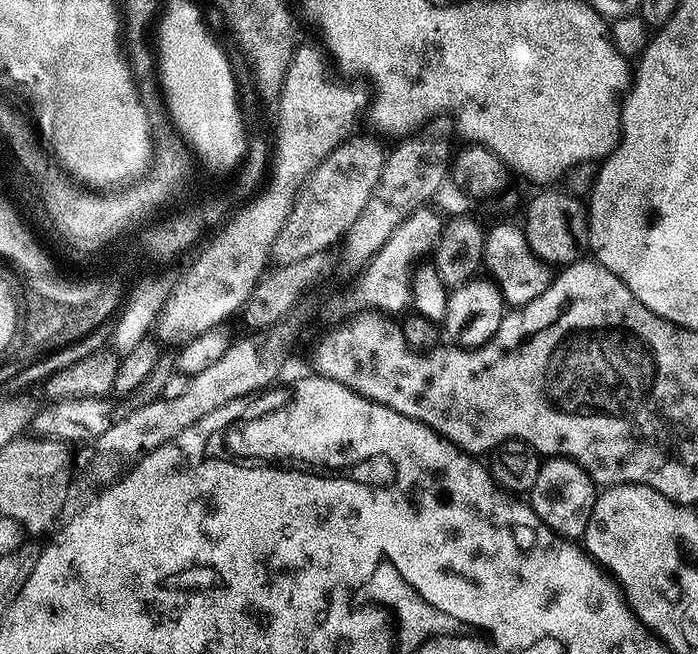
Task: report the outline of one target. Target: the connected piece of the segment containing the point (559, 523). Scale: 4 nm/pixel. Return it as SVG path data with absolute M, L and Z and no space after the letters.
M553 456L541 463L538 479L530 493L530 503L550 530L575 541L584 535L597 495L598 486L578 461L566 456Z

